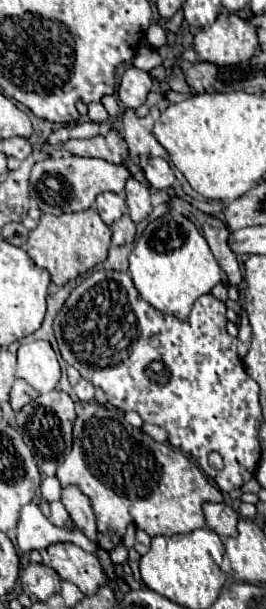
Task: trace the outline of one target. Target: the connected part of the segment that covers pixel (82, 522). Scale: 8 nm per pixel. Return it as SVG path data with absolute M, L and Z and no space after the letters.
M67 486L67 488L63 488L61 502L67 508L75 528L81 530L85 536L89 536L89 540L93 540L93 544L97 544L97 526L95 526L95 516L93 516L89 498L85 494L81 494L75 486Z

